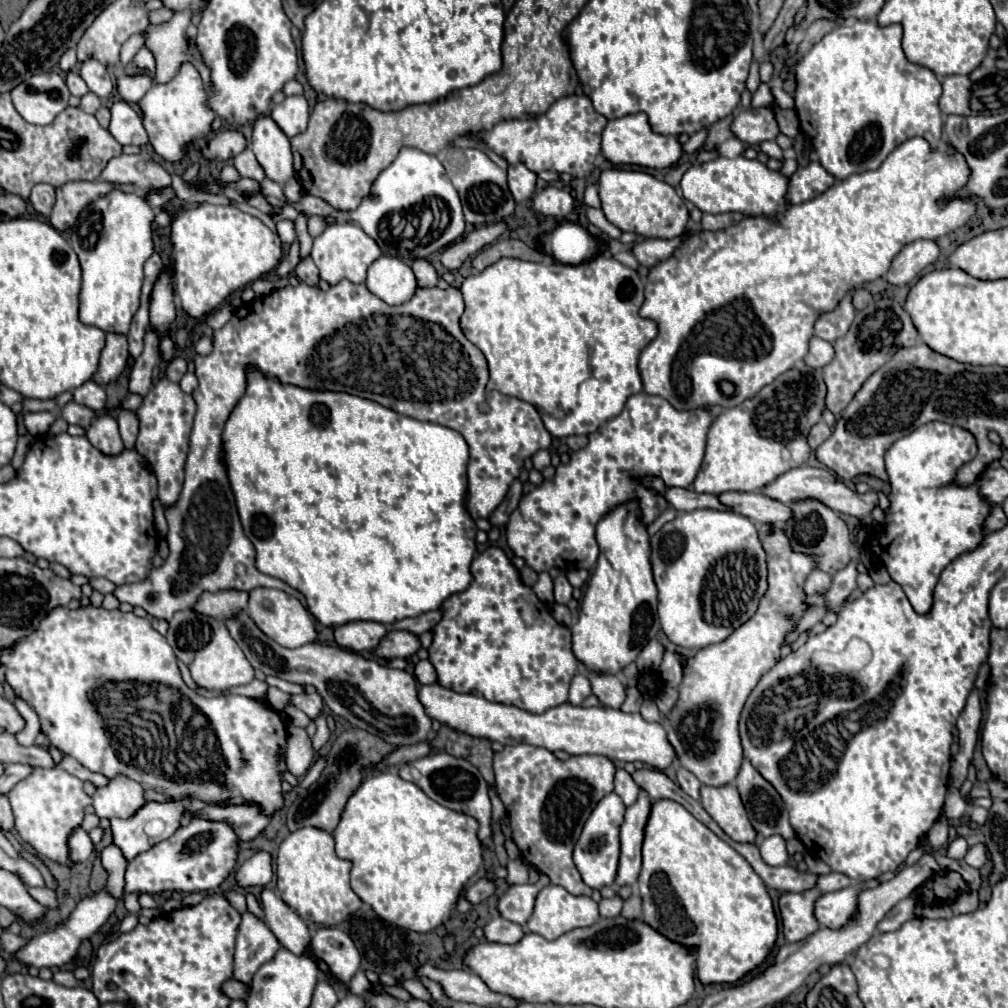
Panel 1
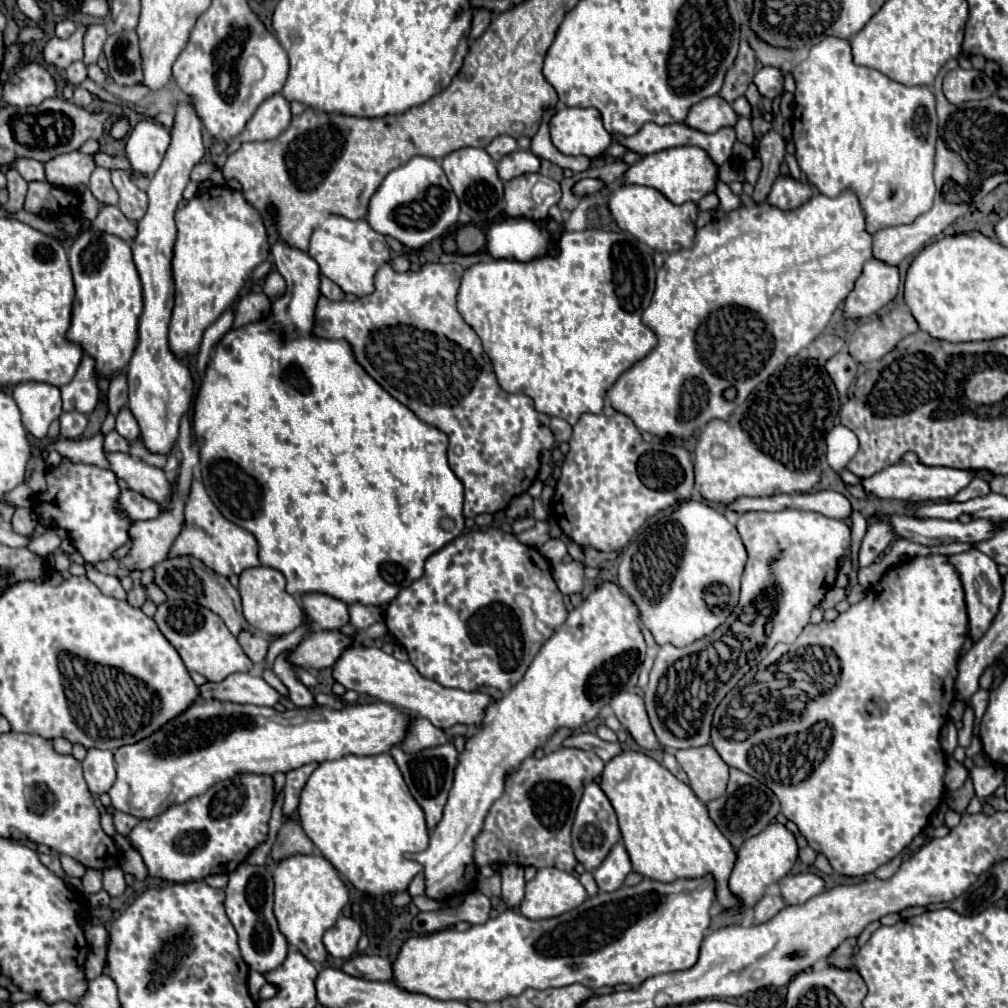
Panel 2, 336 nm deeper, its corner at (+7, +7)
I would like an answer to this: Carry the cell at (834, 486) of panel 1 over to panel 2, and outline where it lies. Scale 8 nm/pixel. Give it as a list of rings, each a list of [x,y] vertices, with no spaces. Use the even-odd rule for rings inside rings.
[[[975,477],[965,489],[961,489],[953,499],[947,499],[947,501],[949,501],[949,503],[965,503],[965,501],[969,501],[969,499],[985,497],[985,495],[989,495],[989,493],[991,493],[989,483],[983,481],[983,479],[979,479],[979,477]]]

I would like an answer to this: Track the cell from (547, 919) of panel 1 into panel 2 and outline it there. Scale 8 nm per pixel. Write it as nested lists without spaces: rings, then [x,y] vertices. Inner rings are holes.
[[[545,867],[527,883],[519,911],[529,919],[549,919],[575,909],[585,899],[587,891],[575,875]]]

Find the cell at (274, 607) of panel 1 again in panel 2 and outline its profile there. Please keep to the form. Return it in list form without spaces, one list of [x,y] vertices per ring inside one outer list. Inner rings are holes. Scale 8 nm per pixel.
[[[253,567],[245,569],[239,575],[239,593],[243,599],[243,615],[249,621],[251,629],[265,635],[287,635],[303,623],[303,611],[293,595],[285,591],[285,577],[271,567]]]

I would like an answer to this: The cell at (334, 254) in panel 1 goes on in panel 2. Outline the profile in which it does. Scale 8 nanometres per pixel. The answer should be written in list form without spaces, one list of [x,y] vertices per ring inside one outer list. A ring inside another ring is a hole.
[[[327,215],[321,227],[311,235],[311,245],[307,251],[319,265],[321,273],[337,283],[345,293],[363,297],[373,293],[373,277],[377,269],[391,259],[389,245],[383,235],[379,235],[367,219],[347,219],[341,215]]]

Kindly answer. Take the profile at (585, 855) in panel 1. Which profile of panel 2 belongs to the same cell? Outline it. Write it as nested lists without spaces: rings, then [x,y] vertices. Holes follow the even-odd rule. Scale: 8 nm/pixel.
[[[597,781],[589,783],[583,791],[577,815],[575,815],[575,823],[573,823],[573,851],[575,851],[575,859],[587,869],[593,871],[601,865],[601,861],[607,857],[609,849],[619,841],[619,827],[617,827],[617,817],[613,811],[611,801],[607,799],[607,795],[603,793],[603,789],[599,787]]]

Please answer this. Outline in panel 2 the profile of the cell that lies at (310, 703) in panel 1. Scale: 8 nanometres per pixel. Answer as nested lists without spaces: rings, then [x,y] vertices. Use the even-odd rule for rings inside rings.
[[[233,673],[221,683],[203,685],[201,697],[273,707],[281,699],[281,693],[275,691],[271,685],[267,685],[263,677],[251,673]]]

